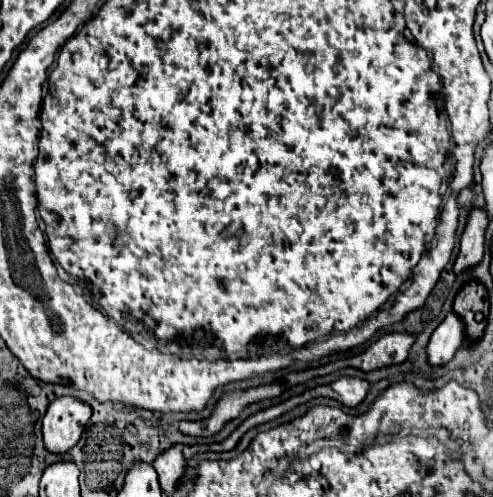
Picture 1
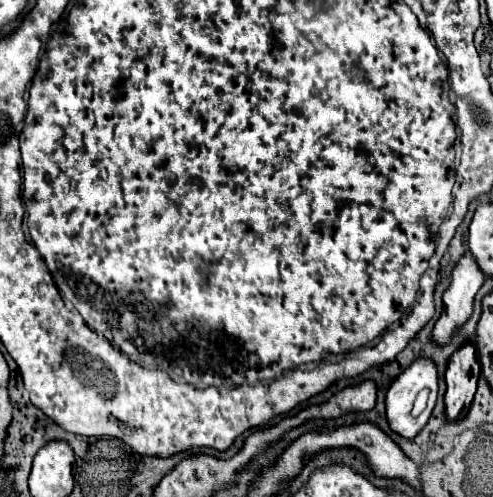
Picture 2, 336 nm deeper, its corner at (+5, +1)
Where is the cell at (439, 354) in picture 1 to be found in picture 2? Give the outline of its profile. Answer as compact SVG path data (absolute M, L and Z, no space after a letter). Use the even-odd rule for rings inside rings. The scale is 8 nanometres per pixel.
M419 358L415 360L393 384L391 388L387 390L387 398L385 398L385 412L387 412L387 422L389 422L389 428L403 436L403 438L415 438L421 428L427 424L429 416L431 416L431 410L435 406L435 400L437 400L437 370L435 370L435 364L427 358ZM423 388L429 388L429 398L427 398L427 408L421 412L421 416L413 418L411 416L411 408L413 408L413 402L415 402L415 396L419 394L419 390Z

